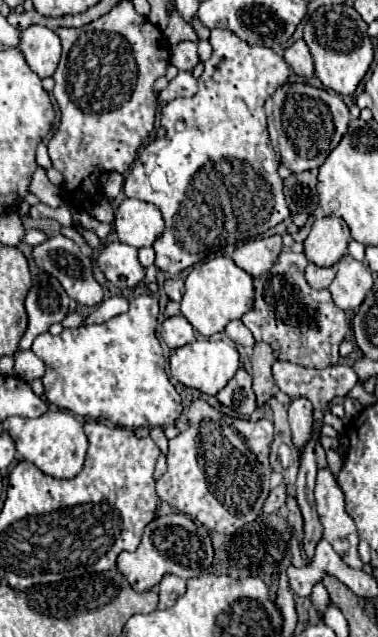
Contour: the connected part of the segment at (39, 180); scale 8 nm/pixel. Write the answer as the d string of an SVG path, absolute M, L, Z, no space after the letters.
M37 168L37 172L33 174L33 182L29 186L29 190L43 202L43 204L51 204L51 208L59 208L65 204L63 196L61 196L61 188L53 186L45 174L43 168Z

